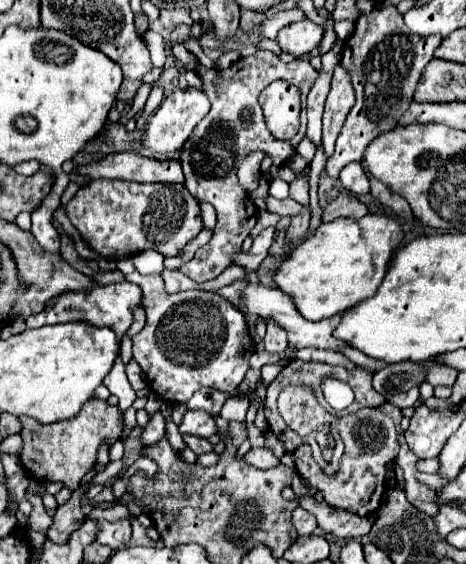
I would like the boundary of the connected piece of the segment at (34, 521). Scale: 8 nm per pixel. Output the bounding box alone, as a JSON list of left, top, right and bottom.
[25,495,53,533]

